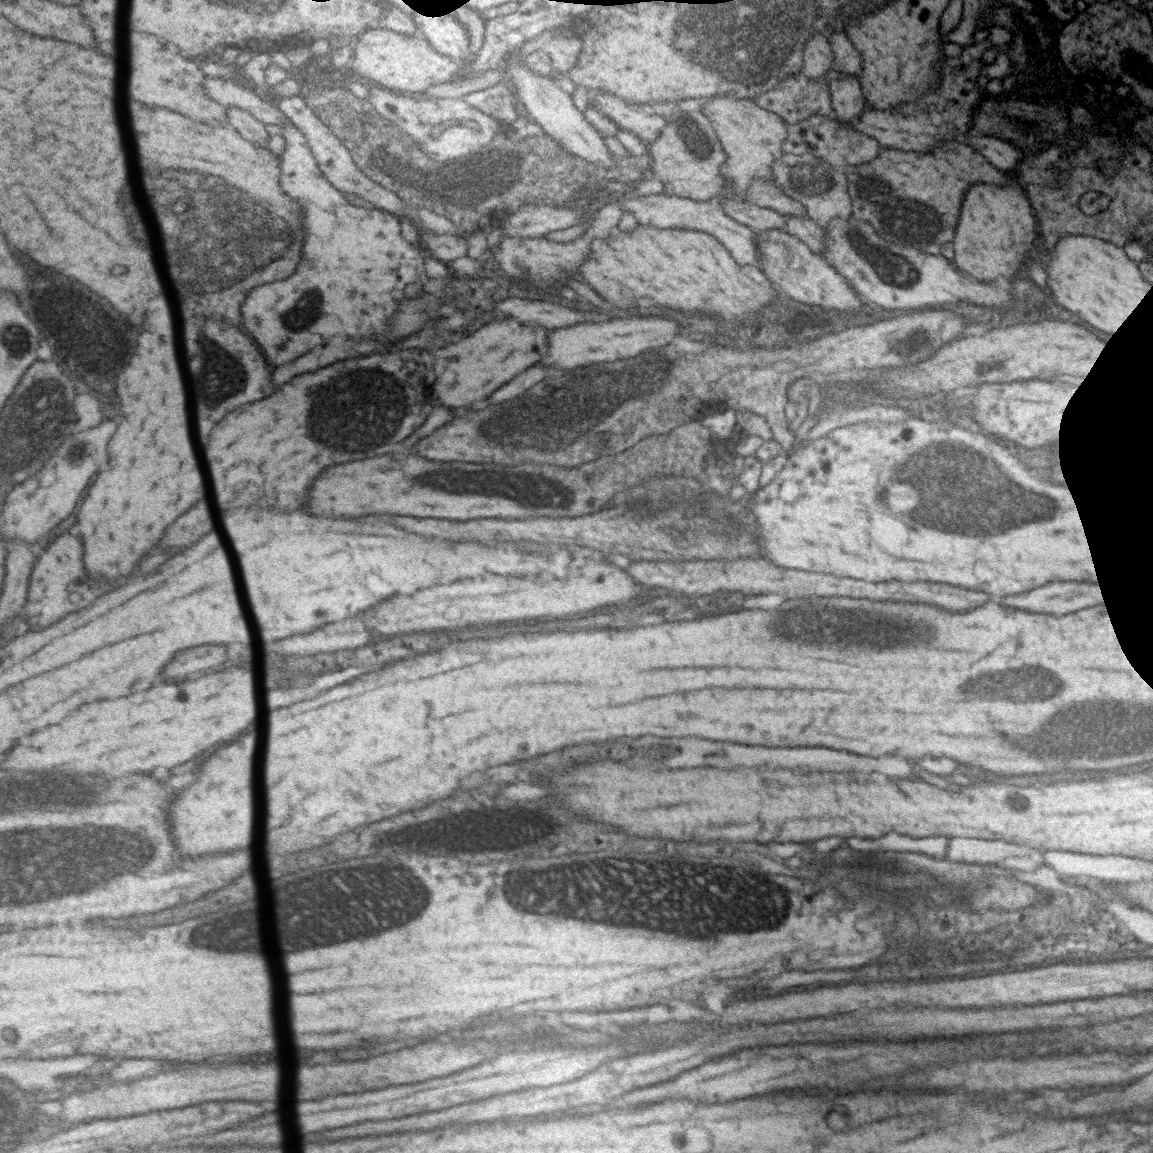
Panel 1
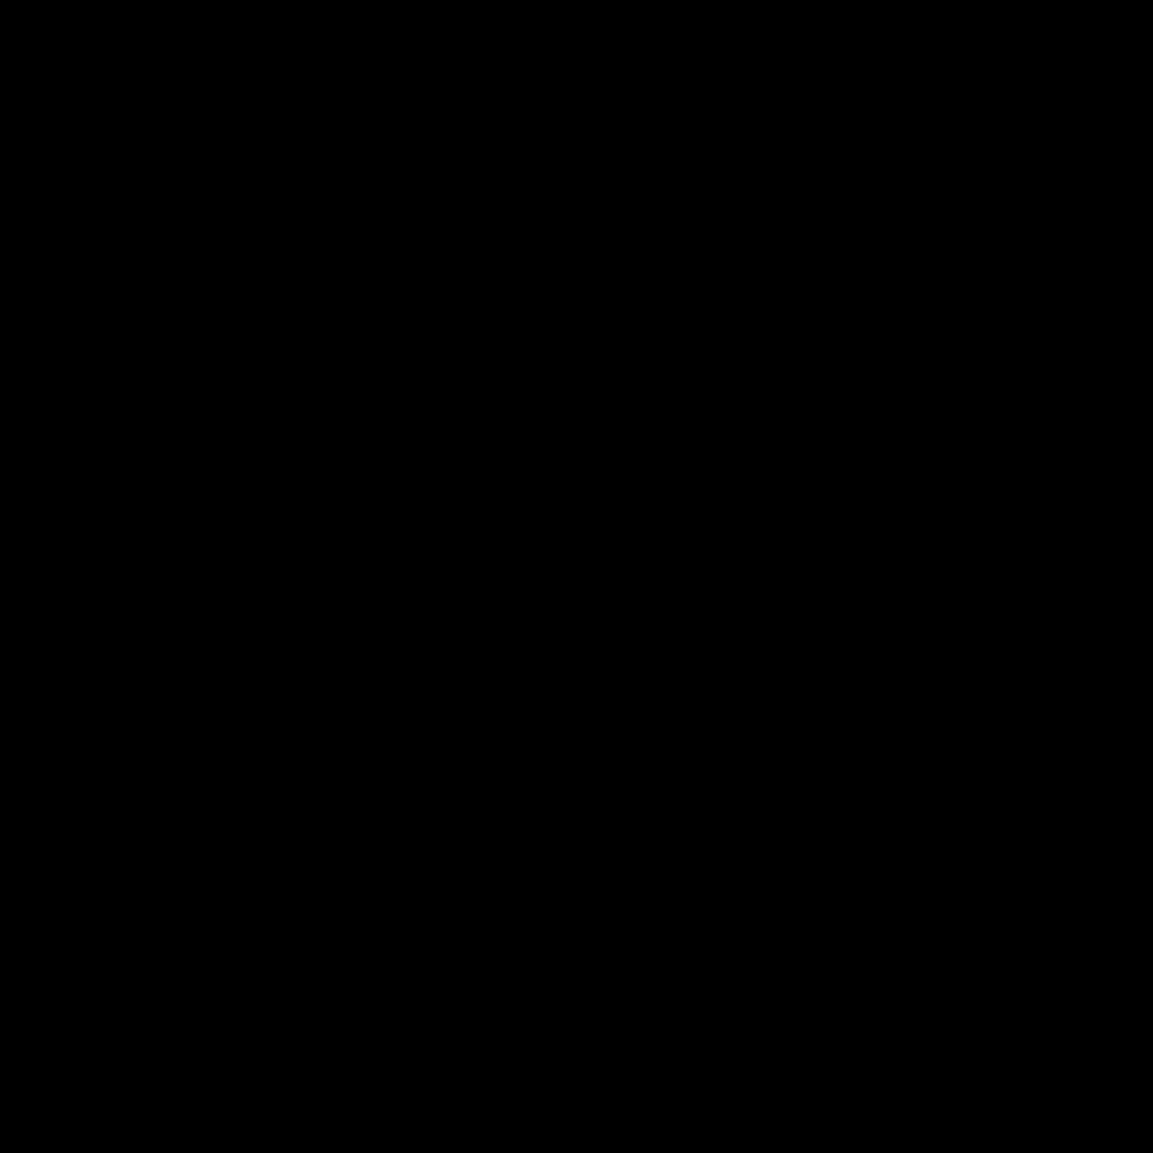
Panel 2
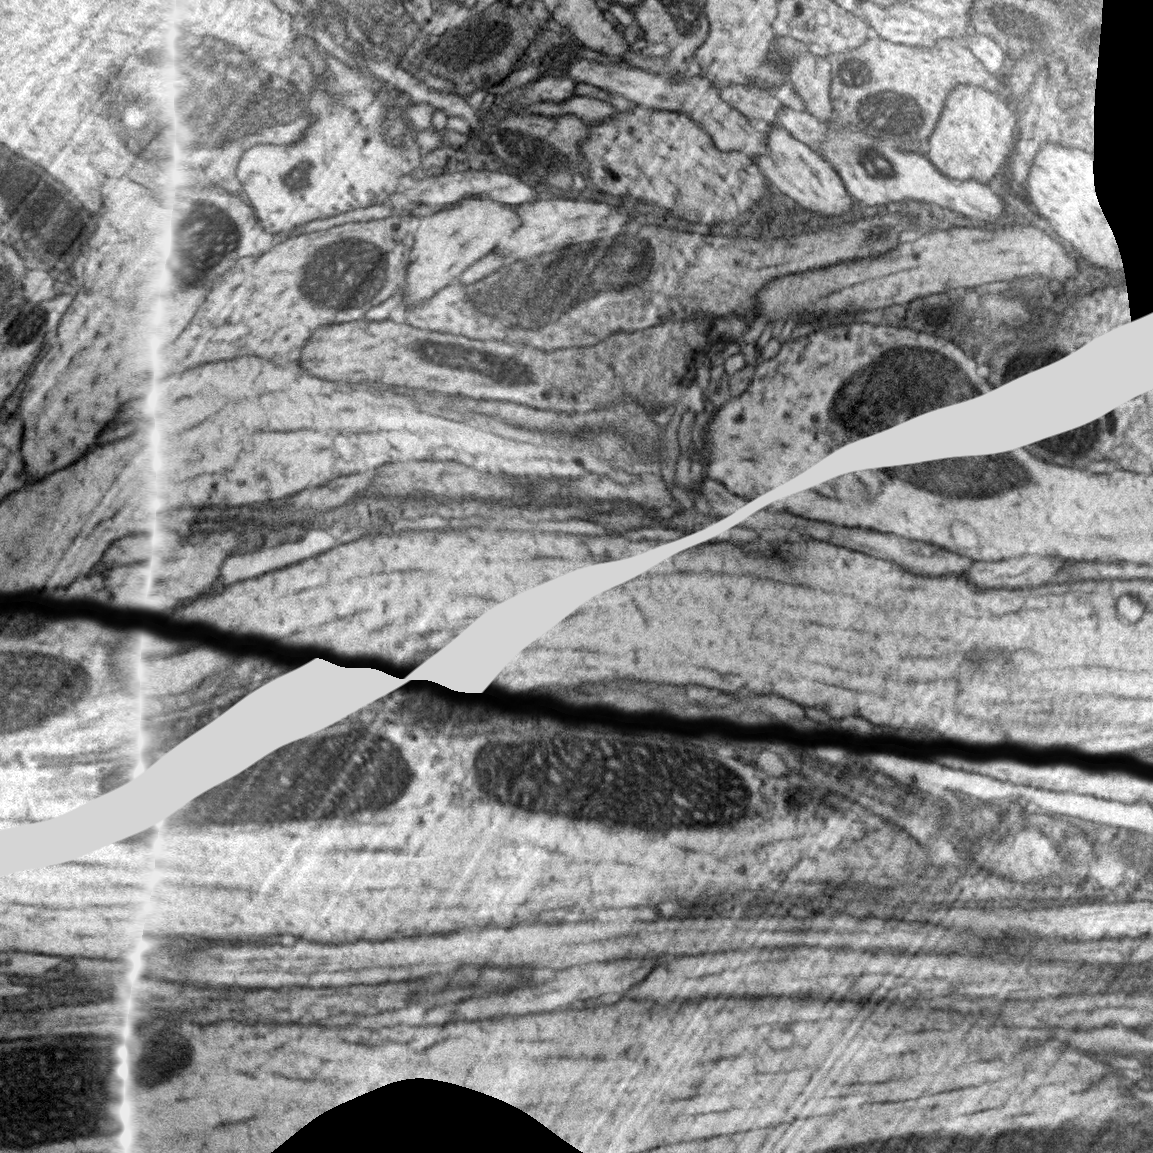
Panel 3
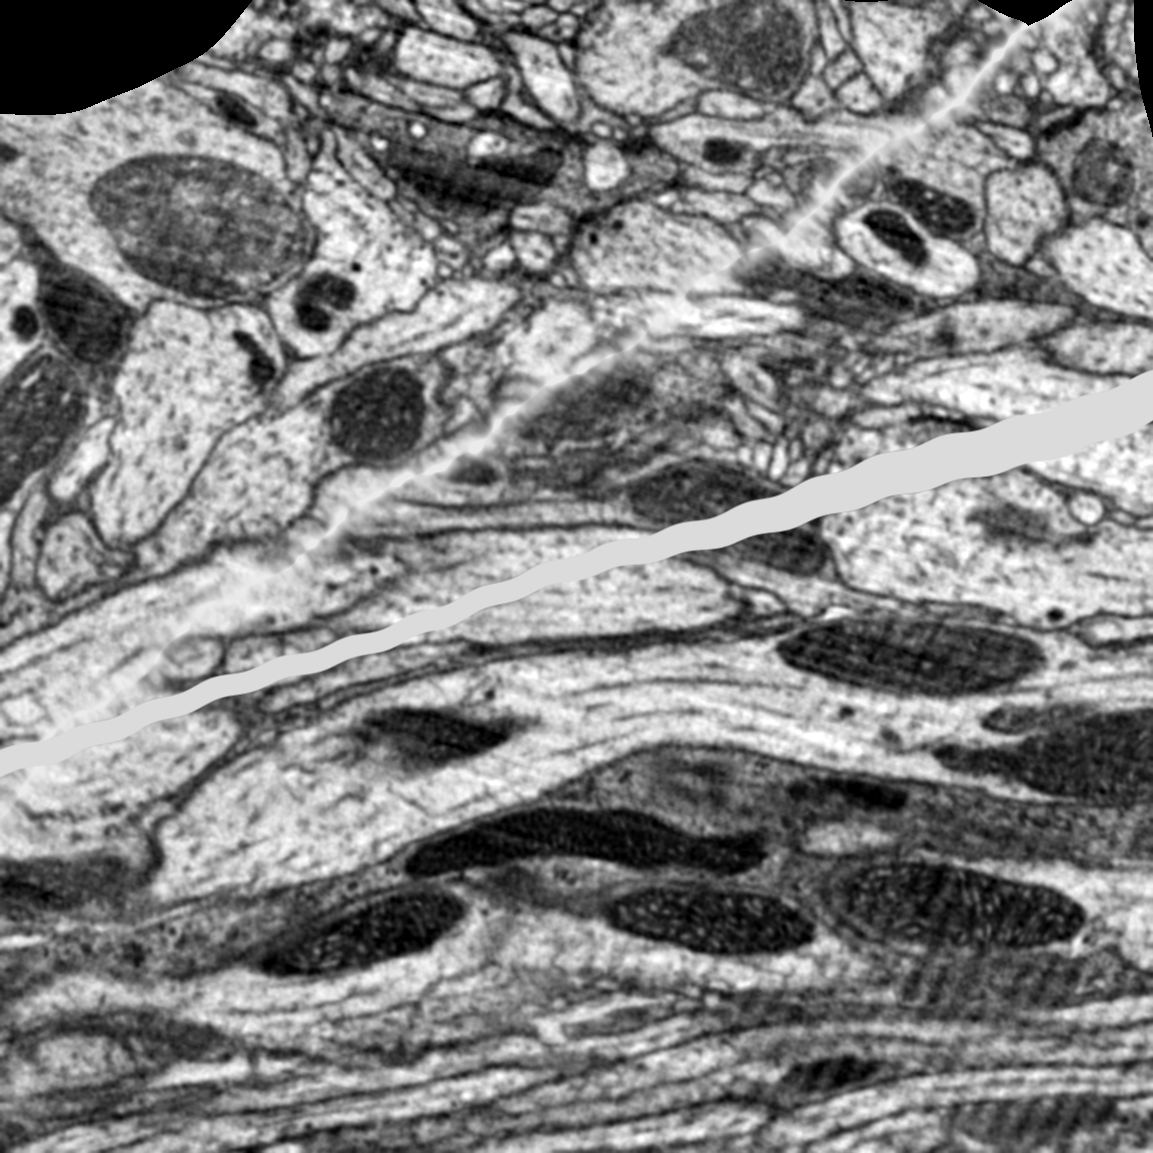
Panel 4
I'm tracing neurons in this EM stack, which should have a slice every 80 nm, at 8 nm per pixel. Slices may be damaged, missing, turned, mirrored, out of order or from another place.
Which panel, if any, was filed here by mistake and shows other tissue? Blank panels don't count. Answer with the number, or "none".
none

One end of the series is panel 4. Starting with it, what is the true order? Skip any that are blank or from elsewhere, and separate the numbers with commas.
4, 1, 3

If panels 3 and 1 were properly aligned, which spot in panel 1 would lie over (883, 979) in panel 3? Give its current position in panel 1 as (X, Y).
(938, 1053)

